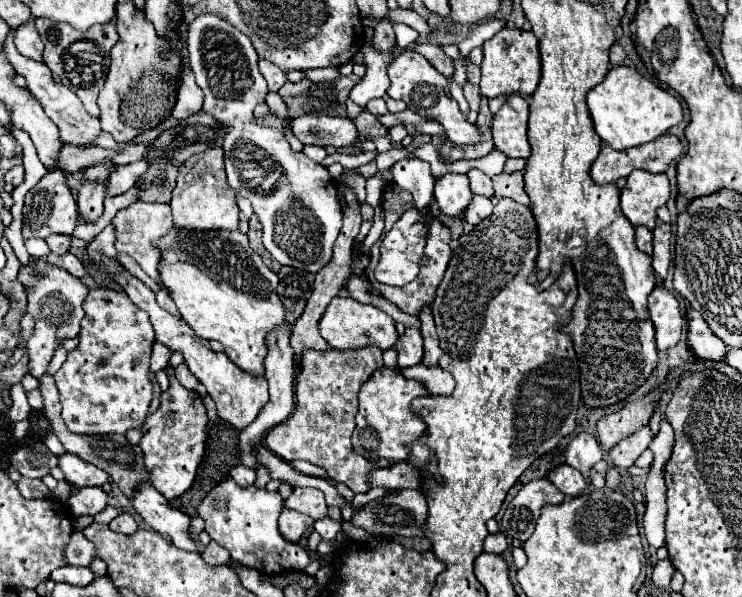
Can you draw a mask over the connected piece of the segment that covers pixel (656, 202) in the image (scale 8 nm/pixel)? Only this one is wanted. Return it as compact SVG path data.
M633 171L627 177L627 185L621 191L621 209L633 225L645 225L655 229L657 207L669 199L667 175L653 175L647 171Z

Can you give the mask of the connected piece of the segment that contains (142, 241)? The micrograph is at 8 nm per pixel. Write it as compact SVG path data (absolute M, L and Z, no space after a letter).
M135 201L131 203L127 209L117 211L117 215L113 217L111 225L115 227L115 249L119 253L127 253L129 257L133 257L141 269L153 277L159 283L159 261L161 261L161 253L159 249L155 249L155 239L163 237L169 233L169 229L173 229L173 219L171 219L171 207L167 203L143 203L143 201Z

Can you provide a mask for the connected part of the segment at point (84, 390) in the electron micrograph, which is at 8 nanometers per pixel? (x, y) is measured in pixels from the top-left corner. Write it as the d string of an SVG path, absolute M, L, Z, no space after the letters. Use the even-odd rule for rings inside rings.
M107 287L89 291L87 299L83 301L83 309L85 317L81 321L79 347L67 355L67 361L55 373L59 401L63 405L61 417L65 425L79 435L105 435L105 433L125 435L129 429L141 429L151 403L151 381L147 377L151 347L155 343L151 321L147 313L135 307L123 291Z

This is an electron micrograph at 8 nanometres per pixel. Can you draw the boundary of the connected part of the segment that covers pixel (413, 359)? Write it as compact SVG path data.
M405 329L405 335L397 341L397 353L399 353L399 367L413 367L419 365L423 359L423 337L419 329Z

